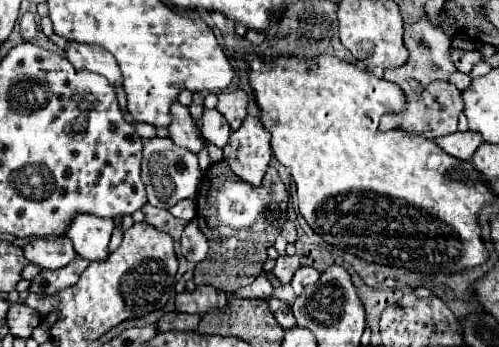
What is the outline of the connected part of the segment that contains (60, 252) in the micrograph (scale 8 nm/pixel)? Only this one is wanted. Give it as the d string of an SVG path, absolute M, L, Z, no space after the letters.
M63 237L63 241L35 241L35 239L31 239L23 247L23 253L31 265L37 265L41 269L59 269L77 257L69 237Z

